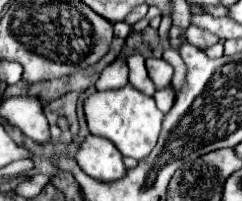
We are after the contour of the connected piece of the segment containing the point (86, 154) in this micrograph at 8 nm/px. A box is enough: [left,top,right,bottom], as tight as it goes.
[76,136,126,182]

